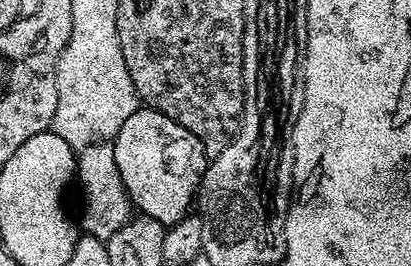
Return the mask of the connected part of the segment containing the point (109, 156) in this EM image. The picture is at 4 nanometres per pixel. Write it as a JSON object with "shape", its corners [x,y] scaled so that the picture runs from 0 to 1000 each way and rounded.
{"shape":[[[241,534],[236,541],[217,541],[212,556],[197,560],[185,586],[185,707],[190,692],[190,722],[200,733],[200,842],[195,827],[195,857],[202,876],[224,895],[243,895],[263,906],[273,895],[273,880],[282,880],[282,865],[292,865],[292,850],[302,850],[321,820],[321,756],[311,726],[307,726],[307,699],[302,688],[302,647],[292,628],[292,586],[282,568],[280,545],[268,534]]]}

